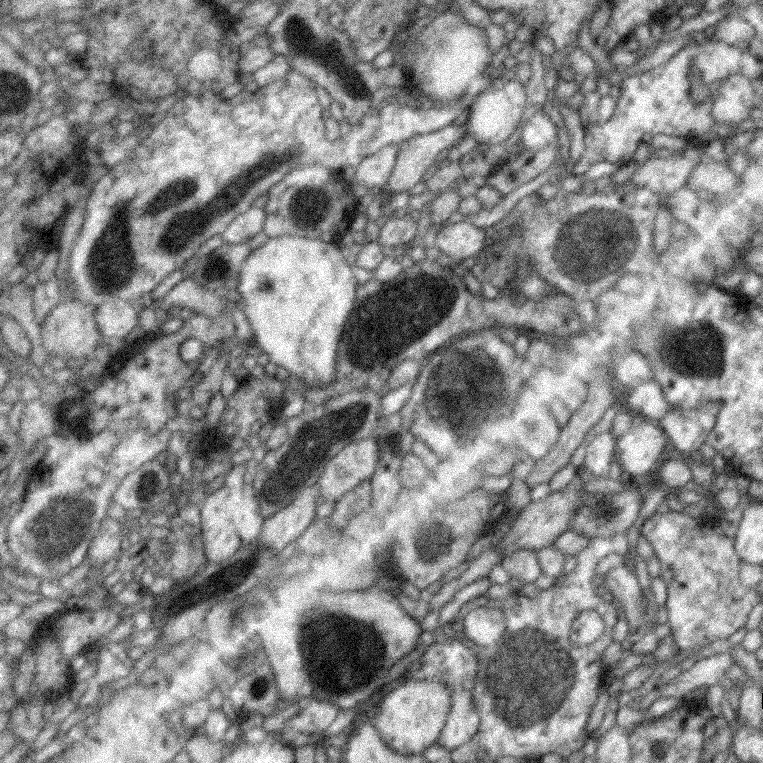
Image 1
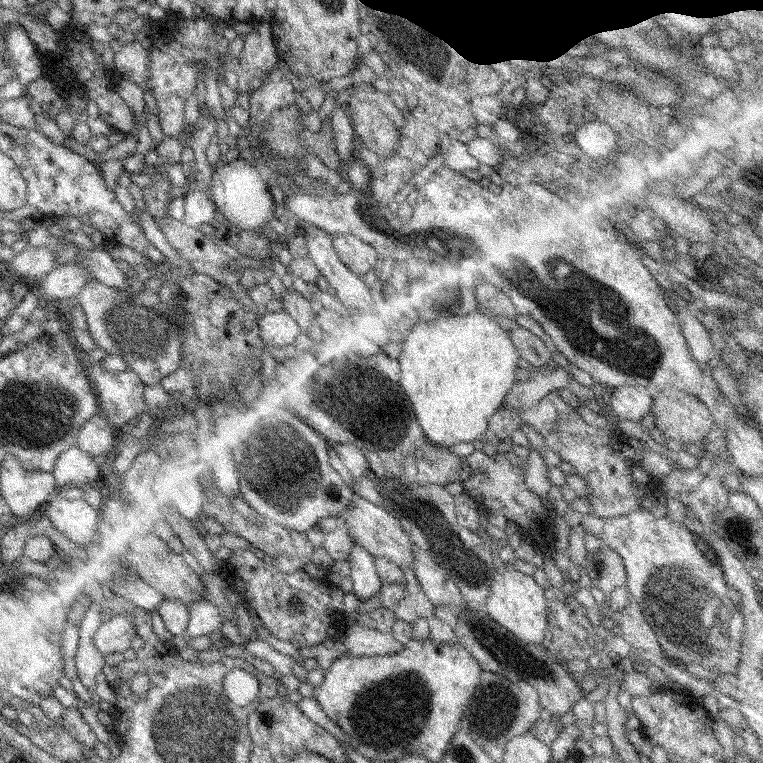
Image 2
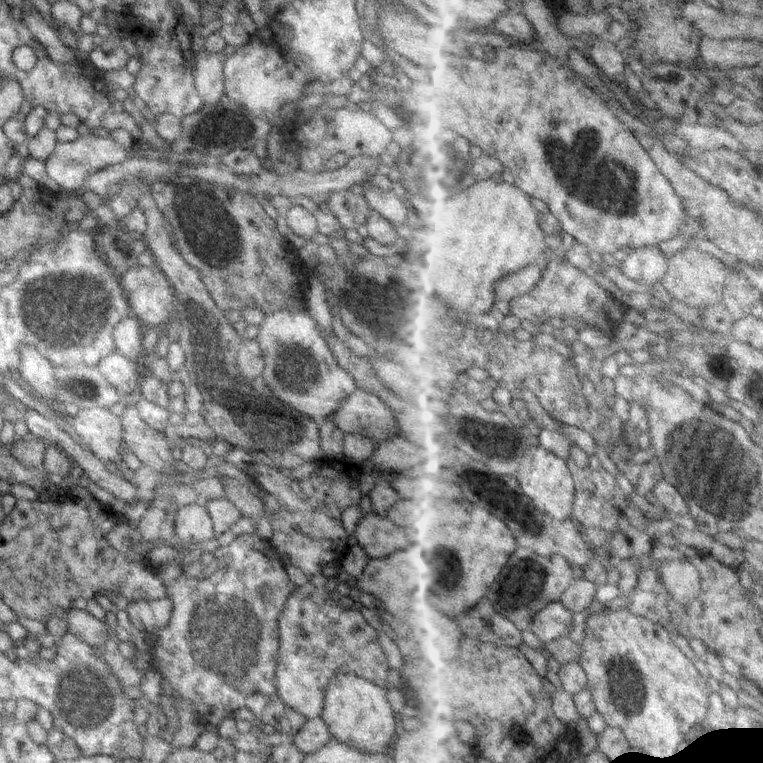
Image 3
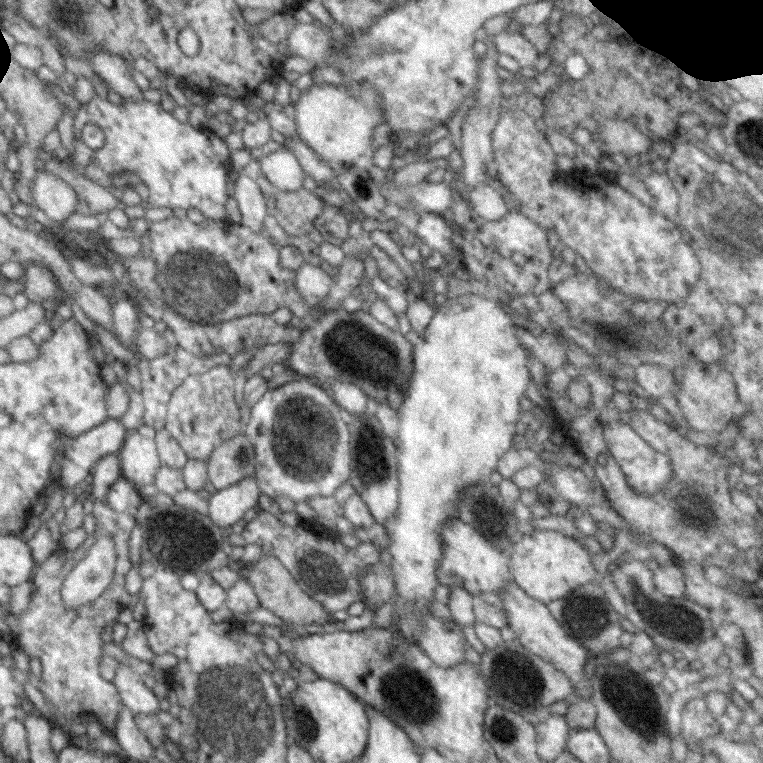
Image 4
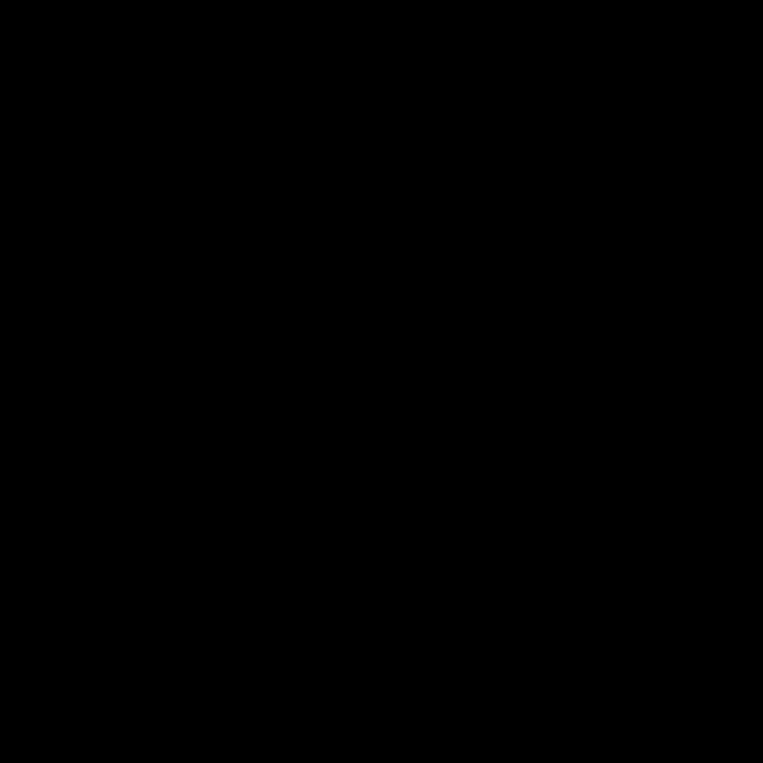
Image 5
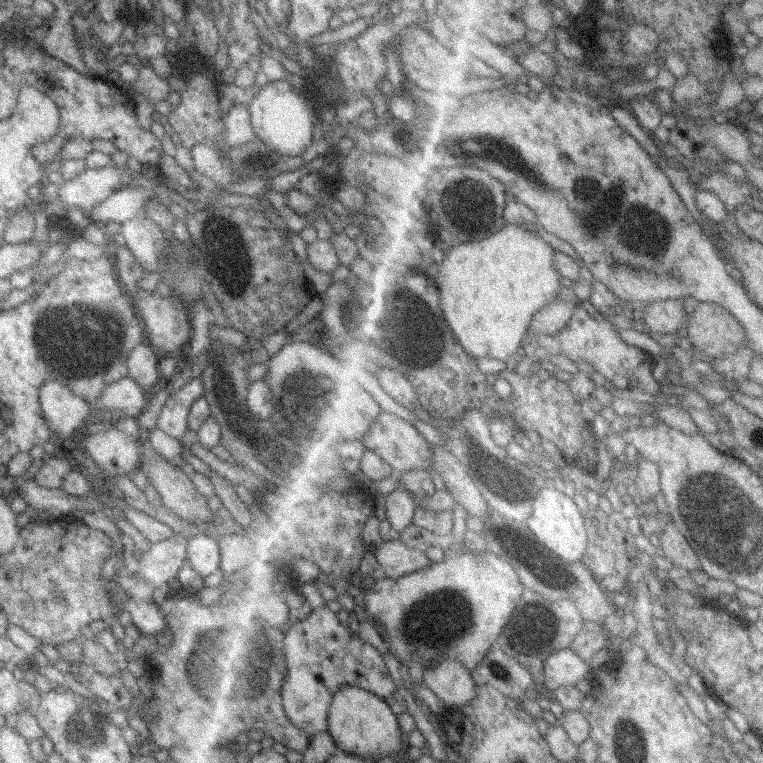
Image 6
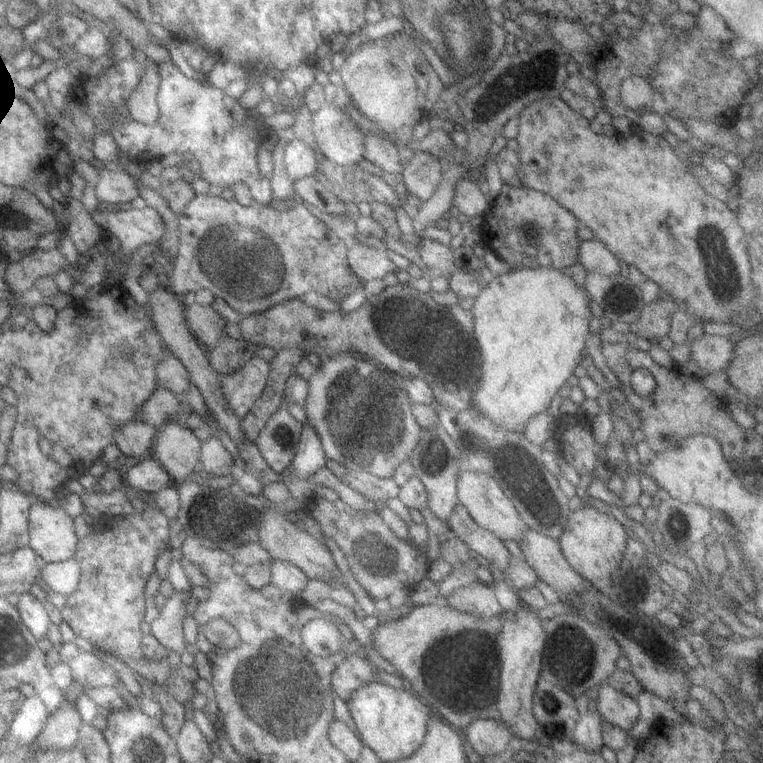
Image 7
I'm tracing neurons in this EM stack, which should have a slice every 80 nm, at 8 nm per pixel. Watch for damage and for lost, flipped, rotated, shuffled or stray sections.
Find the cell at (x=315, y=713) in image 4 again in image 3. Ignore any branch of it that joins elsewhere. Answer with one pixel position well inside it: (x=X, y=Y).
(x=356, y=712)

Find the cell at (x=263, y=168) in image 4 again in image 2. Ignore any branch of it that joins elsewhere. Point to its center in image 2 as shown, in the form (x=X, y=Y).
(x=244, y=200)

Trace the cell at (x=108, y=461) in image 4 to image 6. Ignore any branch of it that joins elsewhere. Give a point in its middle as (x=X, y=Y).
(x=63, y=413)

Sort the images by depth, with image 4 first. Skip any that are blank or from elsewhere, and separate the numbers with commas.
4, 7, 1, 2, 6, 3

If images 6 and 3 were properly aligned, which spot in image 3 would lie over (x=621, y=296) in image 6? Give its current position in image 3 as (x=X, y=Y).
(x=592, y=248)

